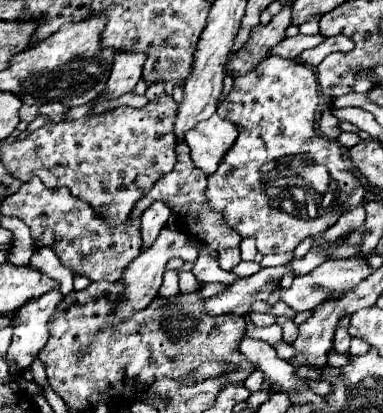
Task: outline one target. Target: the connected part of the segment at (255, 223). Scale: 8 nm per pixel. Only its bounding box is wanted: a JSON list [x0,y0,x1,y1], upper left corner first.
[206,55,364,255]

